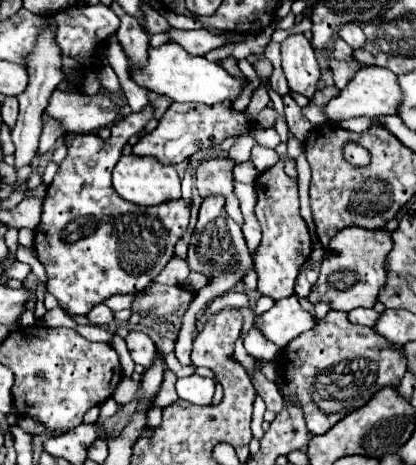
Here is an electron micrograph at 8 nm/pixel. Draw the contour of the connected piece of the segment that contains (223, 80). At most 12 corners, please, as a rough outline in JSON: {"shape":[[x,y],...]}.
{"shape":[[178,43],[148,47],[130,79],[172,101],[234,101],[248,85]]}

